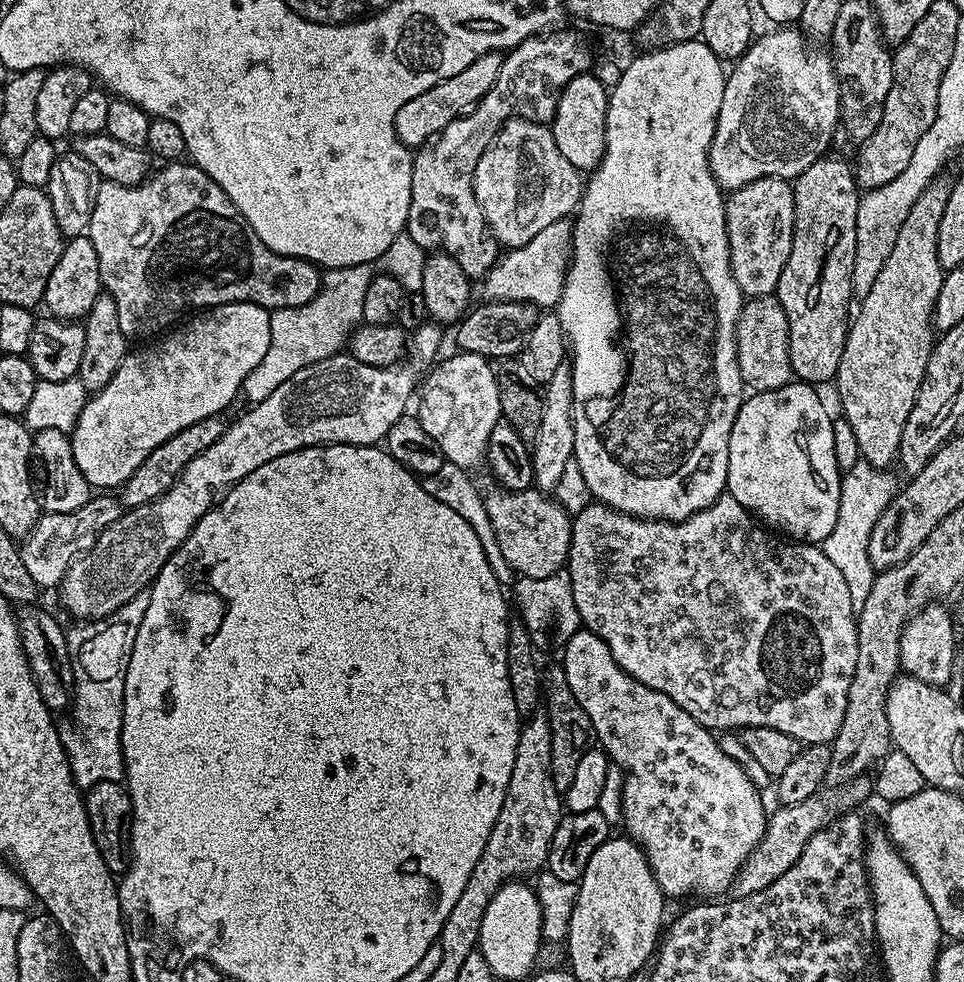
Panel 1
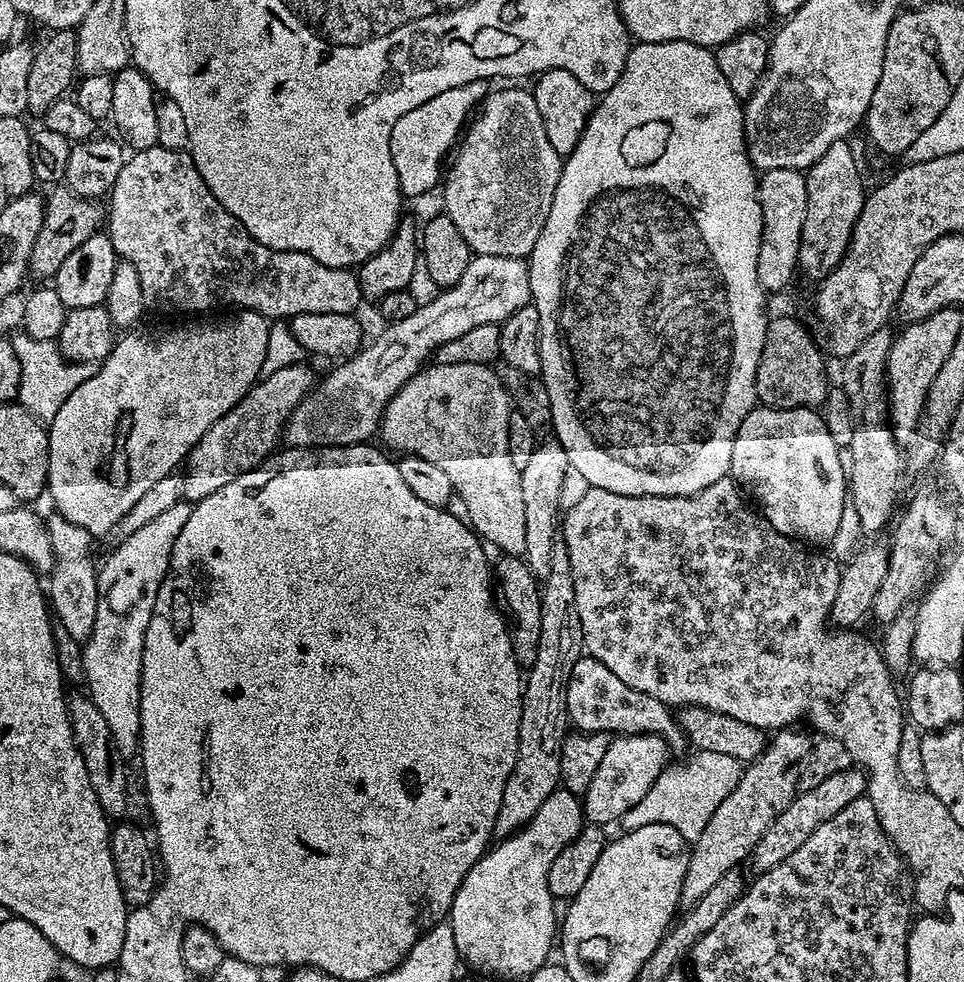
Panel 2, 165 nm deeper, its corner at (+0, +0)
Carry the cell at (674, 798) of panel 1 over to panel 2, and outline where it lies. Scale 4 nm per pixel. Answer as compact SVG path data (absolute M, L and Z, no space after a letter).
M587 654L570 665L564 689L564 706L571 727L585 734L607 732L621 736L660 736L672 750L686 744L684 732L669 705L626 686L610 670L606 670L598 658Z

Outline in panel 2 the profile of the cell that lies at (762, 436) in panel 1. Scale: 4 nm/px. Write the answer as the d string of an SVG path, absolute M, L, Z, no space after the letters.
M757 406L753 408L750 414L746 414L742 426L738 426L738 434L734 438L734 450L730 454L730 462L732 463L730 475L740 485L741 489L751 497L760 515L768 521L768 525L774 530L778 530L778 534L788 536L791 540L803 542L808 546L820 546L816 544L828 546L831 545L834 534L838 534L838 522L842 522L842 510L846 503L846 464L843 459L840 461L840 456L842 456L841 449L837 448L834 438L830 438L830 430L826 430L823 415L819 411L810 408L765 408Z

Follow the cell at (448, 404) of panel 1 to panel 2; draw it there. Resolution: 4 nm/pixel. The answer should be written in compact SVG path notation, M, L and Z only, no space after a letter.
M433 363L431 366L425 366L417 372L402 390L386 406L384 416L380 420L378 429L379 439L384 439L383 447L385 449L396 447L397 453L407 454L409 456L421 456L426 458L426 462L434 462L446 473L446 478L450 478L455 495L466 502L466 510L470 514L470 527L481 541L493 544L497 548L497 553L506 556L523 557L526 550L526 505L522 503L522 482L520 481L520 469L514 466L514 458L510 458L510 442L508 441L508 417L510 415L510 401L508 391L504 388L503 382L496 377L495 371L487 364L438 364Z

